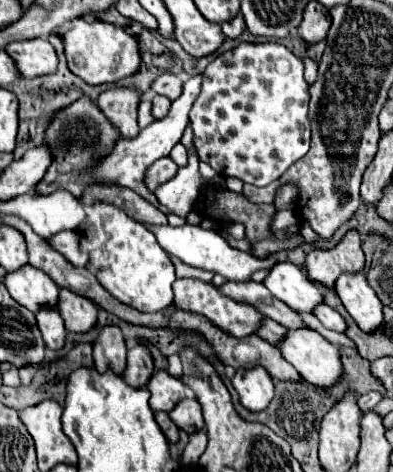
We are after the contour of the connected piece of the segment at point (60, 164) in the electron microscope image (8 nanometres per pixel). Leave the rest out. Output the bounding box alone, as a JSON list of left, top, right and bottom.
[33,95,121,199]

